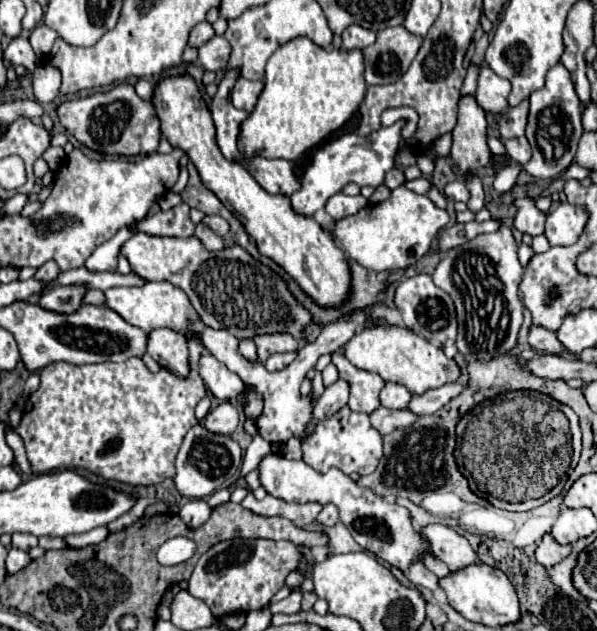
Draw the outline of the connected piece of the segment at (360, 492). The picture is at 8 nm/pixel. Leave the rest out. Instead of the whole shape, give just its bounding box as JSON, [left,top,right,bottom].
[260,454,428,572]

